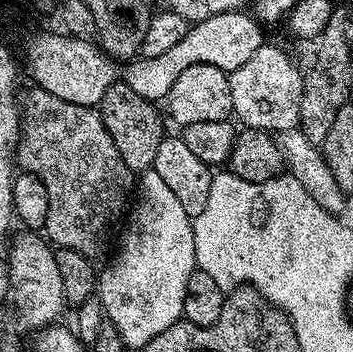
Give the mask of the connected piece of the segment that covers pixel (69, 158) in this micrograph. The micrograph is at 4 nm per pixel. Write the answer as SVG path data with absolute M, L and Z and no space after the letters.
M38 87L31 89L29 96L26 99L24 96L23 99L16 166L21 171L39 177L43 181L43 189L47 189L47 221L43 231L48 242L54 248L75 249L75 253L91 261L96 260L96 255L103 254L105 246L109 243L109 230L112 229L117 214L121 210L124 212L130 202L131 188L135 183L134 172L126 171L121 163L119 149L115 149L115 141L111 141L111 133L107 133L103 125L100 110L60 100L59 97L52 96Z

